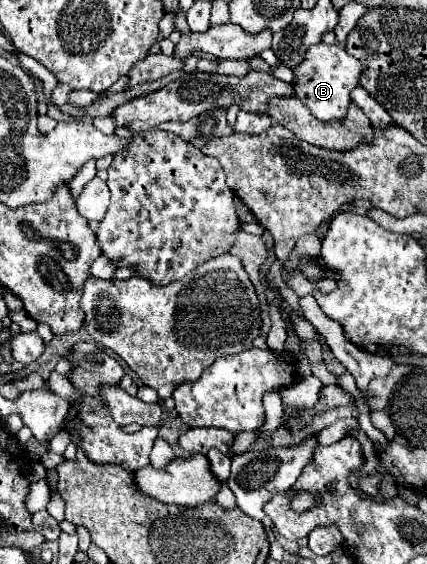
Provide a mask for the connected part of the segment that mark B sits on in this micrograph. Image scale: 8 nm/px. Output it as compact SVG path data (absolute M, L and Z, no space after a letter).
M316 44L304 54L304 62L294 68L294 94L308 106L318 120L340 120L346 116L350 92L360 80L360 62L338 44Z

